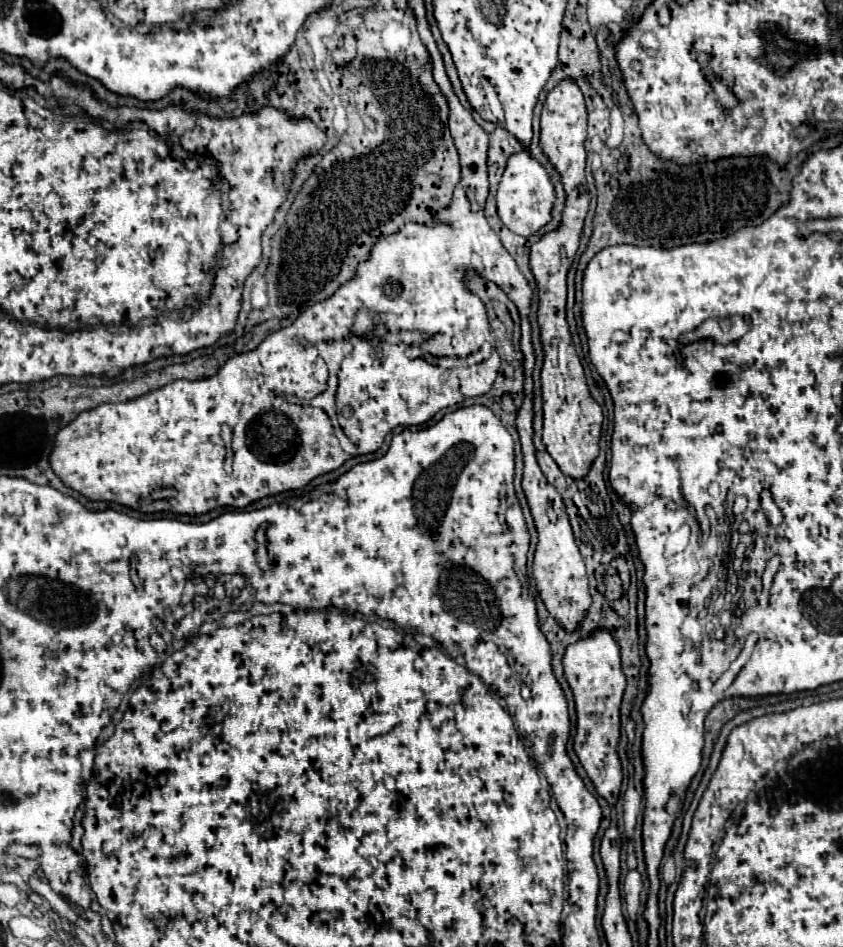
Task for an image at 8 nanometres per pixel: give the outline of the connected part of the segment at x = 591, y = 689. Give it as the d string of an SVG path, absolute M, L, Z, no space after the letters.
M599 629L587 639L569 645L563 655L565 677L573 689L575 705L577 705L577 735L575 735L575 753L585 767L589 779L599 795L615 806L620 798L623 783L623 767L617 753L619 737L621 737L621 719L619 707L625 691L625 675L621 673L619 645L611 637L611 633Z

